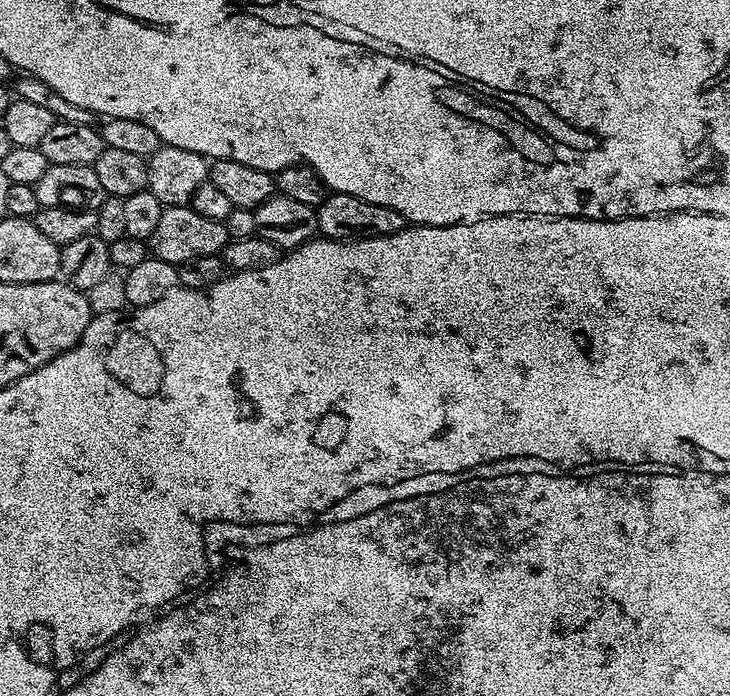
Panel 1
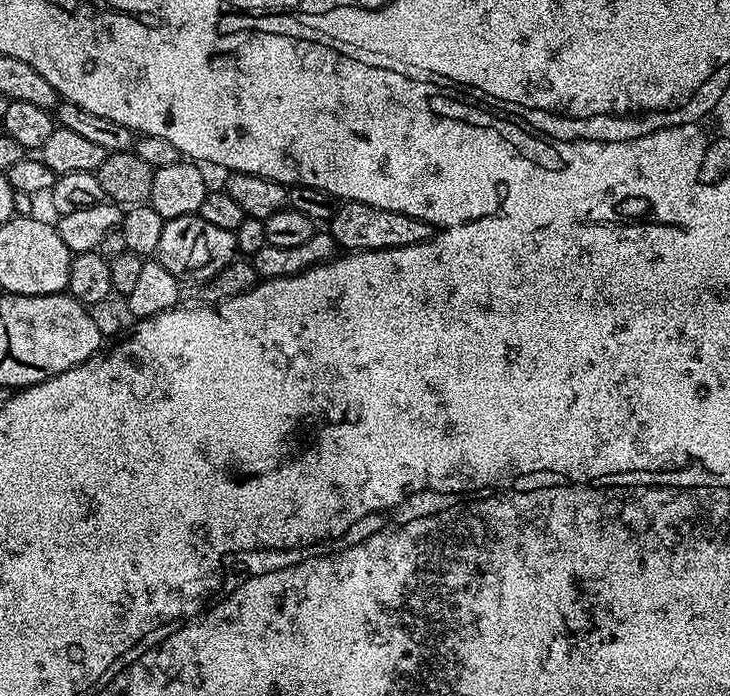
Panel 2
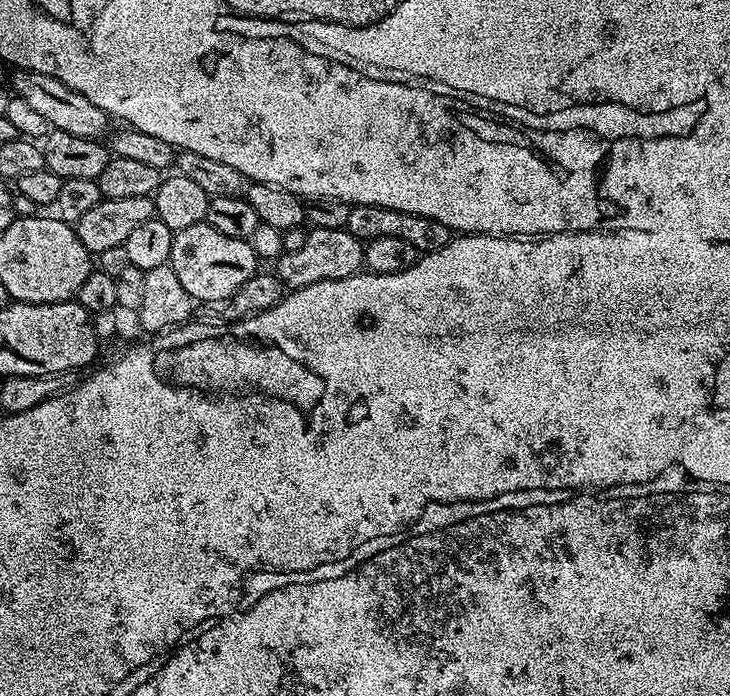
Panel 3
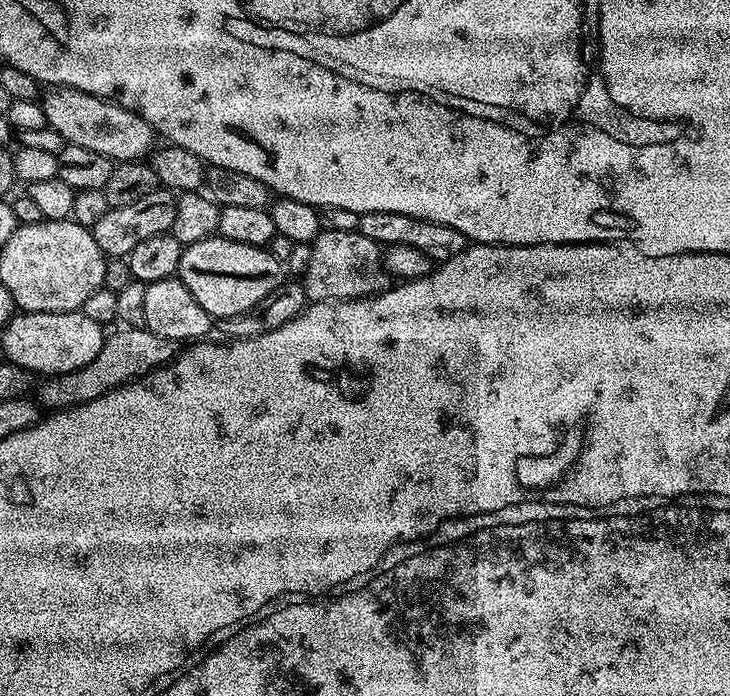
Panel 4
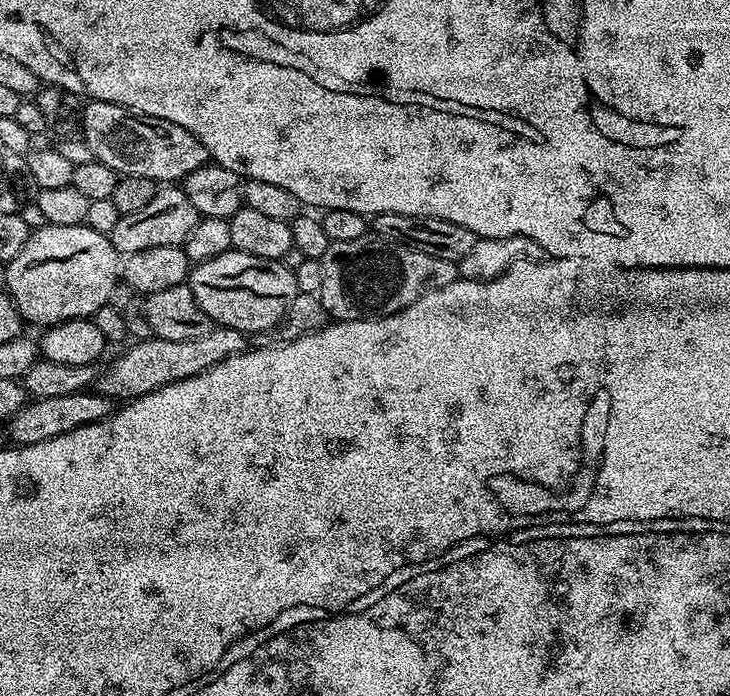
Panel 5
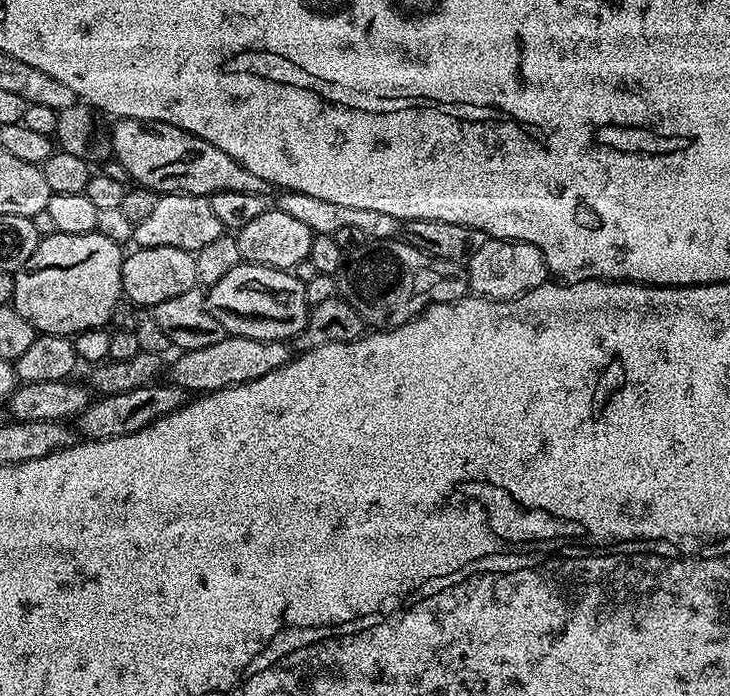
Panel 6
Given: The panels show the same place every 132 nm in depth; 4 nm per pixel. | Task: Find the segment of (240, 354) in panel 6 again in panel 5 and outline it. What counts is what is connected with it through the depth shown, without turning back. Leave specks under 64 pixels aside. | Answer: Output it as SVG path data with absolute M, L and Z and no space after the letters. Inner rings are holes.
M209 327L200 336L182 342L170 342L155 338L140 338L133 348L128 348L108 369L97 375L95 391L113 402L136 400L142 394L150 394L170 382L180 382L194 374L210 370L218 362L249 347L249 337L233 328Z

